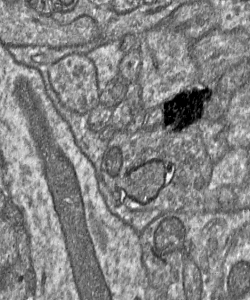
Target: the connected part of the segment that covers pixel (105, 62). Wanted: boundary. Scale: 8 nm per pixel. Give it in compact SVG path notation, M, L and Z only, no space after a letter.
M113 40L98 46L86 54L96 67L98 90L101 93L119 74L119 64L125 52L121 40Z

